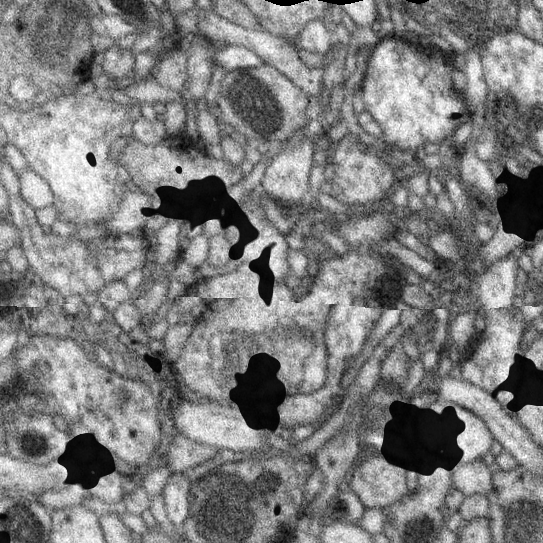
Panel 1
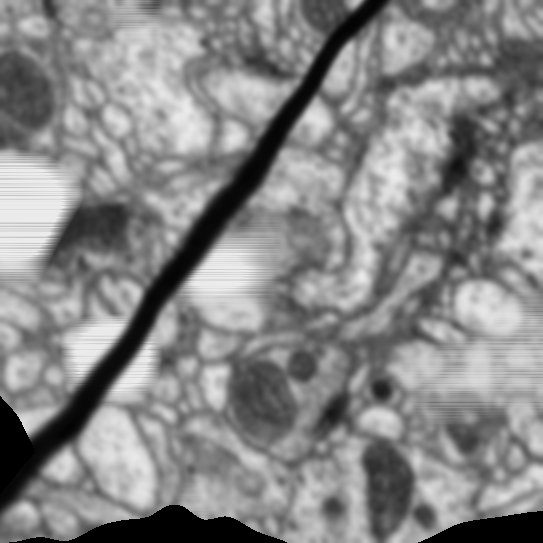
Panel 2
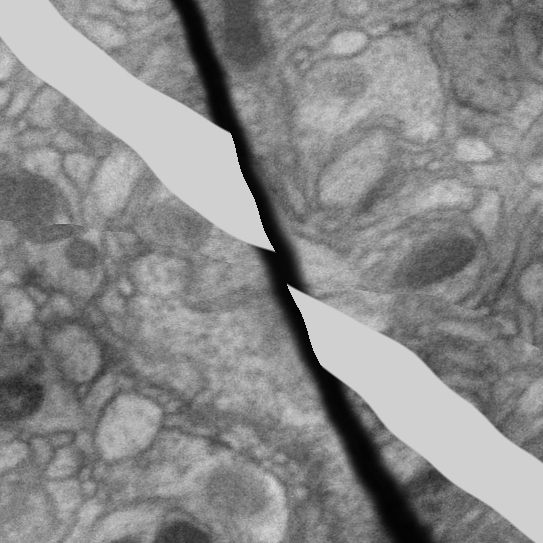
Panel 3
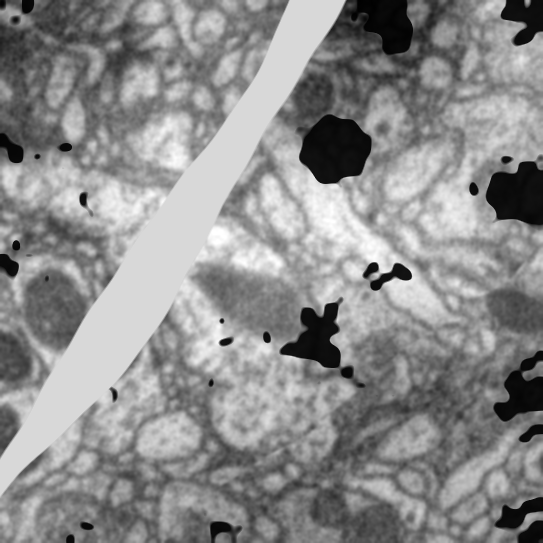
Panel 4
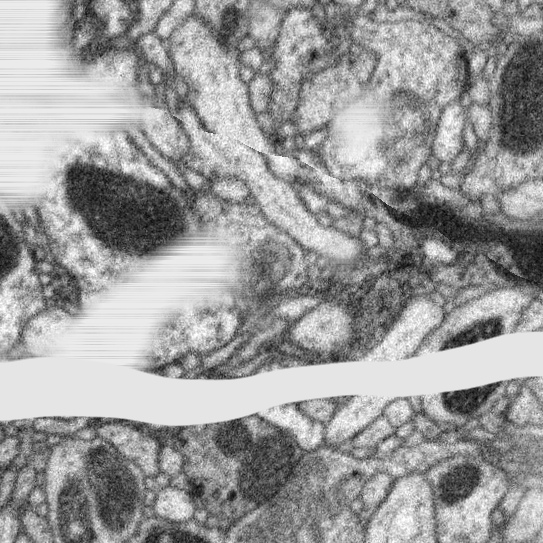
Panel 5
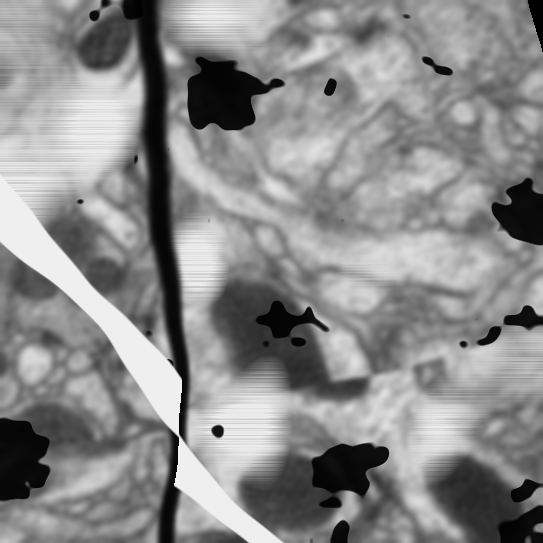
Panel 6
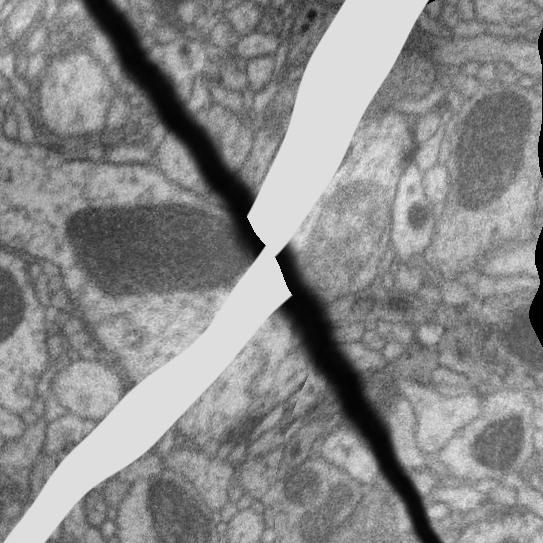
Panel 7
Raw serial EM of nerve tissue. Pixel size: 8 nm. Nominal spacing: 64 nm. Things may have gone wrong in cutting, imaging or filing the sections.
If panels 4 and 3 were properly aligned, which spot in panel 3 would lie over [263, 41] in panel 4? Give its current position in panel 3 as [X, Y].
[485, 274]

